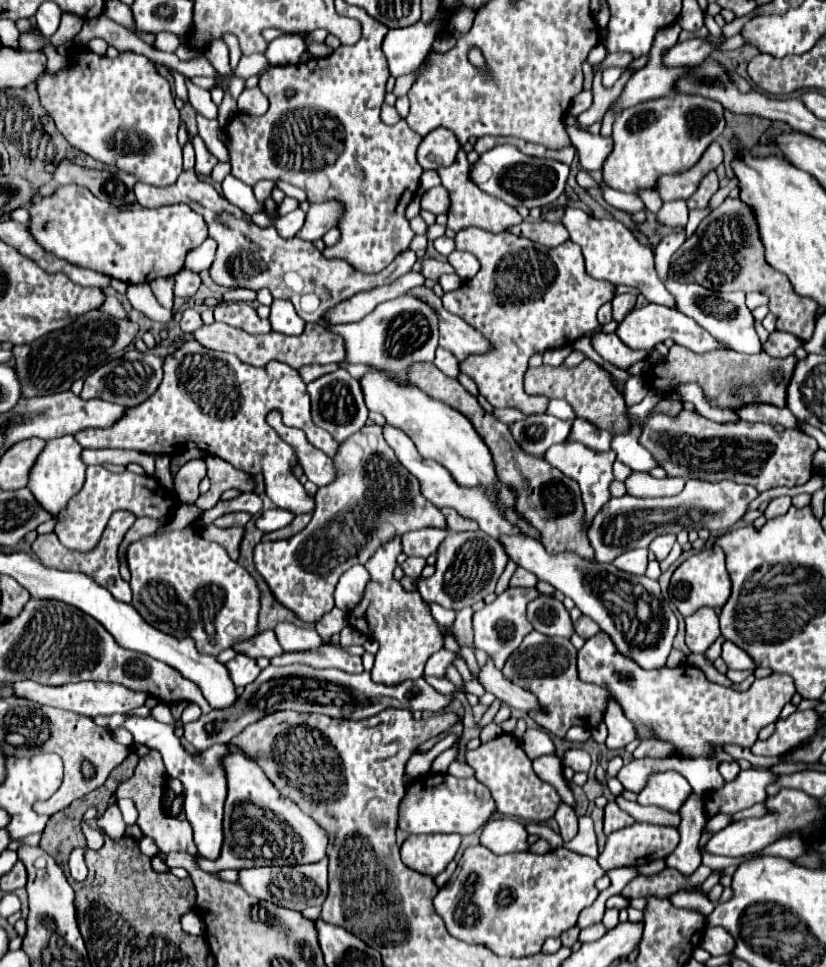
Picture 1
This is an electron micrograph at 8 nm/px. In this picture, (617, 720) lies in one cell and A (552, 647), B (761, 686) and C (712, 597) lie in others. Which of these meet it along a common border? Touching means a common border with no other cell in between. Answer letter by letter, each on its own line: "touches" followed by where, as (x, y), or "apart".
A: touches (606, 709)
B: touches (627, 717)
C: apart

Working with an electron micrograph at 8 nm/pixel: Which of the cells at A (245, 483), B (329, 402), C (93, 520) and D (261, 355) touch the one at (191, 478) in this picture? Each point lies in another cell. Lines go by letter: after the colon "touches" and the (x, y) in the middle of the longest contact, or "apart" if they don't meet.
A: touches (206, 466)
B: apart
C: touches (176, 496)
D: apart

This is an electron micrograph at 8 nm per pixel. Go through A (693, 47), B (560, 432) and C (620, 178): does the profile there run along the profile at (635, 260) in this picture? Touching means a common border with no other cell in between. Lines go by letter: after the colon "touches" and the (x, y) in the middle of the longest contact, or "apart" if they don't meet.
A: apart
B: apart
C: apart

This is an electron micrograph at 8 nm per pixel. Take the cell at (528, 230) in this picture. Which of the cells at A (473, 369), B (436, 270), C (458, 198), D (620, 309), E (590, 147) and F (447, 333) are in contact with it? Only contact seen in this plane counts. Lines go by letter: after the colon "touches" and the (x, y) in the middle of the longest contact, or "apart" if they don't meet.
A: touches (535, 241)
B: apart
C: touches (516, 224)
D: apart
E: apart
F: apart

